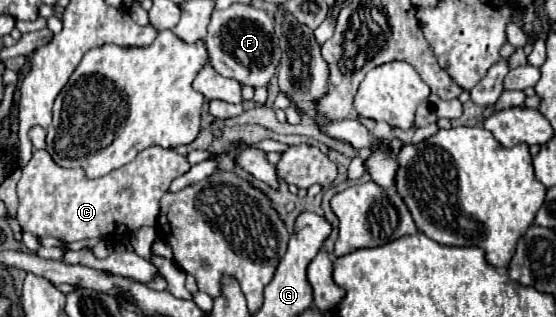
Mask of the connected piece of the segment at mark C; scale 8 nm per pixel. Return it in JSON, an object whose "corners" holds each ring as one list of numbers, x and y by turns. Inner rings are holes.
{"corners":[[149,147,121,169,115,169,99,179,89,179,83,169,59,167,49,157,49,151,41,149,35,151,31,161,23,167,23,177,17,185,17,221,23,231,35,235,51,235,73,241,101,237,107,243,117,245,123,239,129,239,133,231,157,225,161,197,167,193,169,183,187,171,187,157,173,153,173,149]]}

